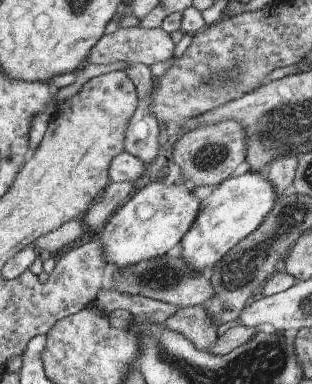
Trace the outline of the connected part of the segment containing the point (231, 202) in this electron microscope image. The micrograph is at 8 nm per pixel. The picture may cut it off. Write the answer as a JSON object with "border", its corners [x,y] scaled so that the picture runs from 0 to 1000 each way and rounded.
{"border":[[[804,438],[772,458],[731,461],[635,536],[622,578],[577,625],[577,672],[596,677],[622,708],[670,716],[679,698],[696,695],[699,682],[712,682],[756,635],[833,589],[881,534],[888,516],[878,482],[817,443]]]}

